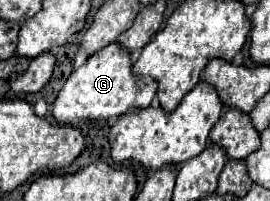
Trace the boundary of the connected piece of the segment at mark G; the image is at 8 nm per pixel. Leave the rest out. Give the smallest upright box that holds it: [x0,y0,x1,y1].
[53,44,157,124]

